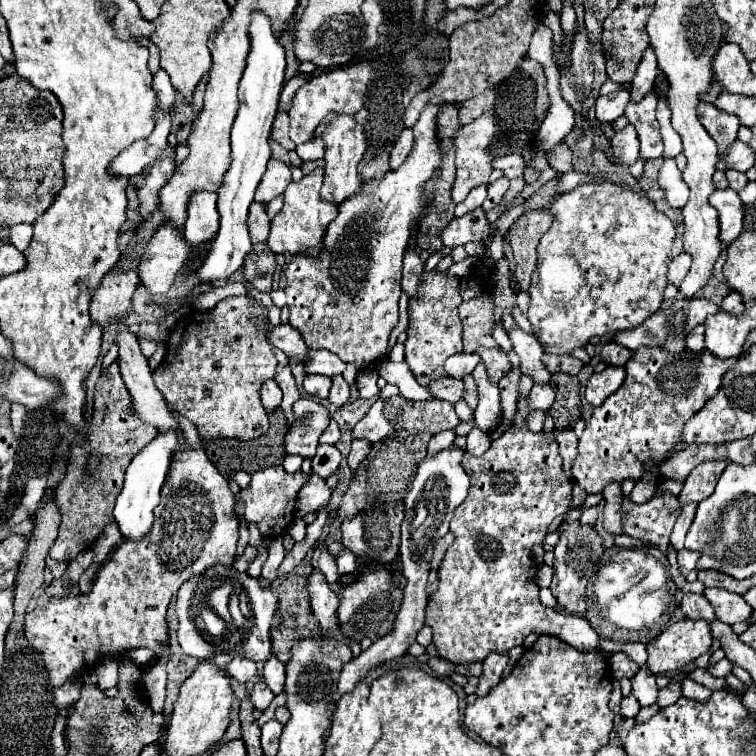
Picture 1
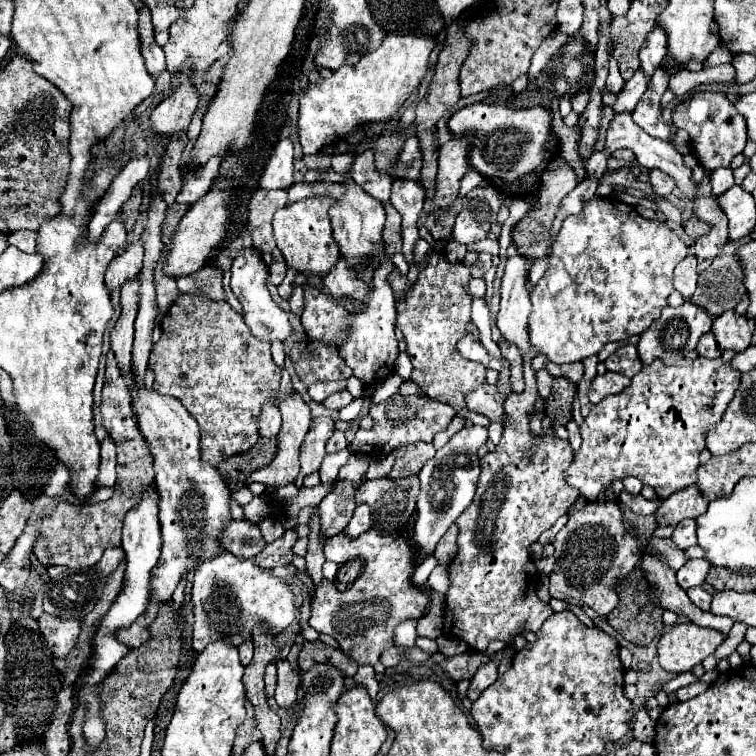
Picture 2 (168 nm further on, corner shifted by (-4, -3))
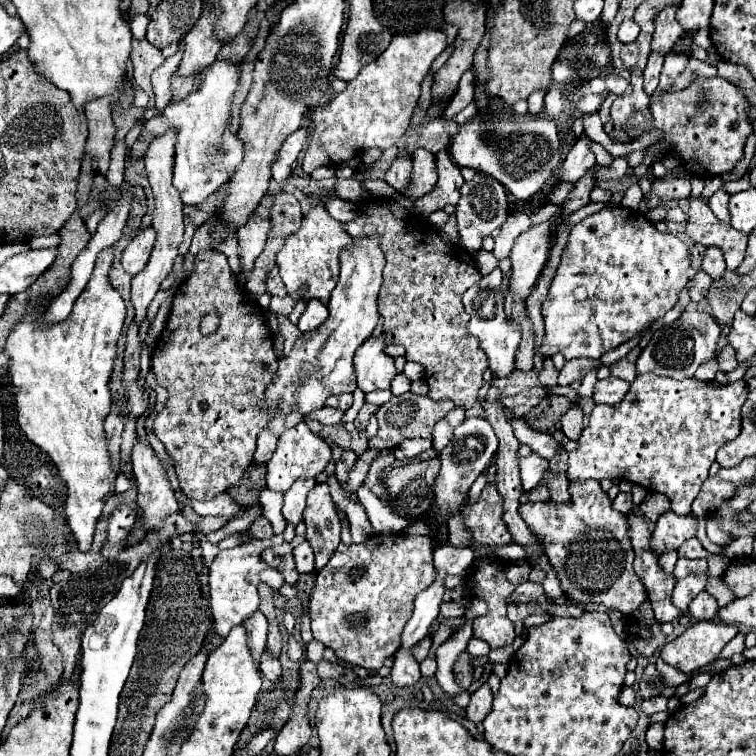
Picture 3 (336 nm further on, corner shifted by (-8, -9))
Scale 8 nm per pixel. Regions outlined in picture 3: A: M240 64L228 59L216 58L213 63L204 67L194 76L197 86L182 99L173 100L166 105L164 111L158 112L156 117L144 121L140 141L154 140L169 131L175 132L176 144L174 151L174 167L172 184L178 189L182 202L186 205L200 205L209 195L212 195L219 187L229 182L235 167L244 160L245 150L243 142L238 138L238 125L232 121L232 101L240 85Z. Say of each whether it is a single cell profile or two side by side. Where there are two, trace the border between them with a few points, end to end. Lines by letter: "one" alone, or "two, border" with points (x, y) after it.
A: one

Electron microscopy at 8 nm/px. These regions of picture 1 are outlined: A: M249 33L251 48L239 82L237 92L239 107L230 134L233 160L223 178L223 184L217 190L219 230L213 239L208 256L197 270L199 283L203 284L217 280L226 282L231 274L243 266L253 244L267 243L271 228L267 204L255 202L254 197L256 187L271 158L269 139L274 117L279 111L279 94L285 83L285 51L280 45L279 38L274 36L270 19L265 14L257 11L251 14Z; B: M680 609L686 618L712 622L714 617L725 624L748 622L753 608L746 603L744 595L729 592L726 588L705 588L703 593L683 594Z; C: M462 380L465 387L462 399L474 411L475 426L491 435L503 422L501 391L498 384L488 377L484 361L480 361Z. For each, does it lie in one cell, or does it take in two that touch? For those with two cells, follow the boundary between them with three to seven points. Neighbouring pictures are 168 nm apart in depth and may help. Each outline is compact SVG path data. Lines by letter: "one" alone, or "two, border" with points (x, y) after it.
A: two, border (253, 201), (249, 204), (245, 222), (249, 238), (253, 243)
B: two, border (703, 592), (703, 595), (713, 607), (715, 616)
C: two, border (471, 373), (477, 394), (474, 411)

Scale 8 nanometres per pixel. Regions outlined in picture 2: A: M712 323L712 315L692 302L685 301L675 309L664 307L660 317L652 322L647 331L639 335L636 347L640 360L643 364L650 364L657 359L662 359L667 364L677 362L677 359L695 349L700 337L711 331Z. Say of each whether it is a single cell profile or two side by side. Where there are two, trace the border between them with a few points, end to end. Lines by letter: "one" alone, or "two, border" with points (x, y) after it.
A: one

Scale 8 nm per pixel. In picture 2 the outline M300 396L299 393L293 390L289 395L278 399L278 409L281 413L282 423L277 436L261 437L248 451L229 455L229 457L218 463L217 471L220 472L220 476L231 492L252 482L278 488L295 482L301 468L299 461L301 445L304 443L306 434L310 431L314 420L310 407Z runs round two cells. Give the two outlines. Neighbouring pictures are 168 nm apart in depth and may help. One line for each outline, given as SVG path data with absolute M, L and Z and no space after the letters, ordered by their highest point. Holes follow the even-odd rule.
M293 390L289 395L278 399L278 409L281 413L282 423L280 432L277 435L278 450L275 454L275 459L269 462L269 465L251 473L250 477L248 477L247 484L258 482L267 487L279 488L295 482L297 475L300 474L301 463L299 461L299 453L301 445L304 443L306 434L310 431L311 424L314 420L310 412L310 407L300 396L299 393Z
M261 437L248 451L229 455L217 466L217 471L231 492L247 485L251 473L269 465L275 459L278 450L278 438Z

